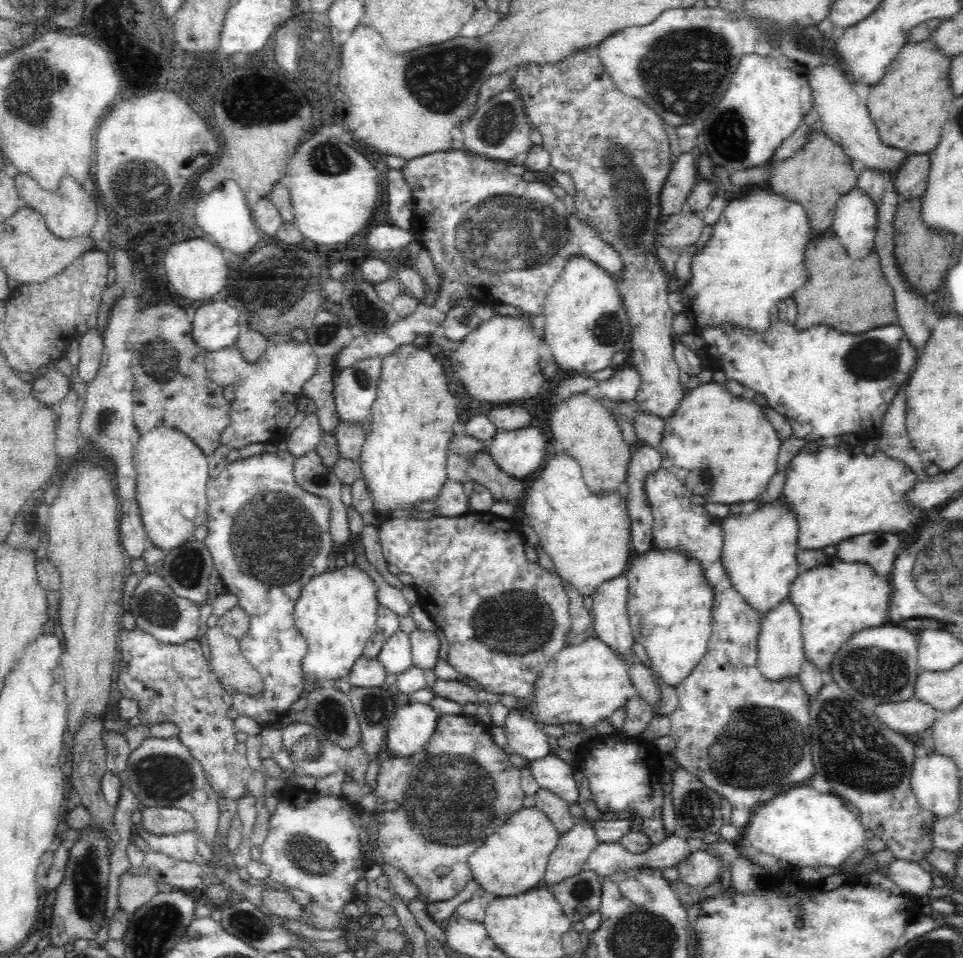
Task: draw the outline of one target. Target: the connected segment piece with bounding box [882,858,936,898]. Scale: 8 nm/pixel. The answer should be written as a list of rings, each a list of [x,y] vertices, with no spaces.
[[[894,858],[894,860],[890,860],[888,868],[882,871],[884,871],[900,889],[908,891],[912,895],[926,898],[936,891],[932,887],[932,876],[930,872],[924,870],[918,863]]]

